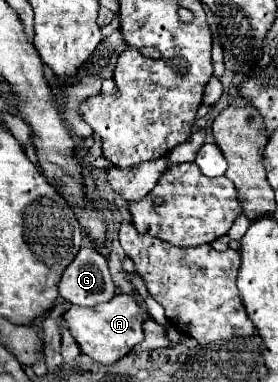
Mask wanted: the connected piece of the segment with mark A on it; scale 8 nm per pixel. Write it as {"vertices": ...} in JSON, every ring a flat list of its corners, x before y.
{"vertices":[[114,296,110,302,104,302,100,306,82,308,82,306,70,306,64,314,66,326,76,338,82,354,90,356,92,360,110,366,132,352,134,346,138,346,144,340,142,322,146,320,148,312,144,312,132,296]]}

